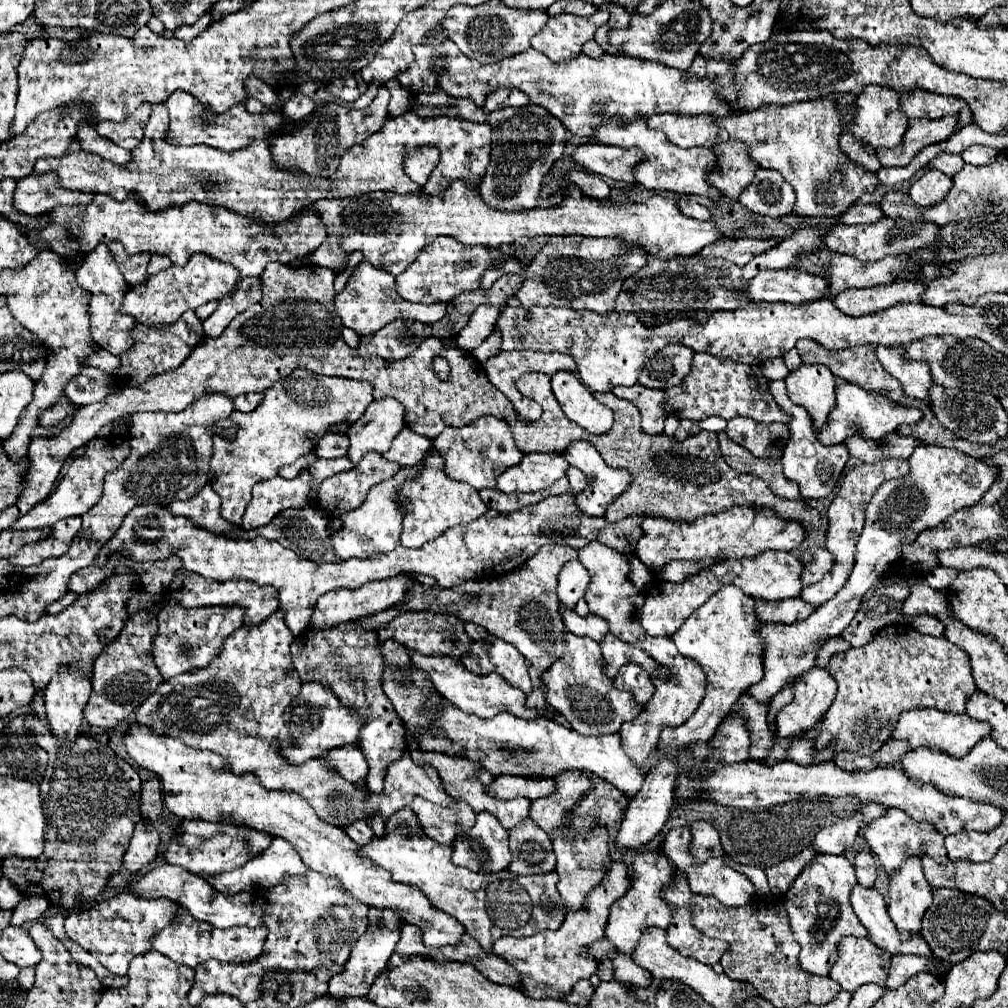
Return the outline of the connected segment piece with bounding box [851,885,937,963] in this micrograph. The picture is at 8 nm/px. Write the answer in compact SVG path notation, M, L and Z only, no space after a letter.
M855 885L851 893L851 905L855 915L867 929L869 939L877 947L889 949L891 955L921 955L927 957L931 963L937 963L927 941L921 935L911 935L907 941L901 939L901 933L887 913L887 903L877 889L865 889L861 885Z

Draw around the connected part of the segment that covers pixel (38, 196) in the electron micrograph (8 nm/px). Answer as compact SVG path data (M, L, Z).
M29 175L17 181L15 195L13 195L13 203L17 205L17 209L25 215L41 215L57 205L81 205L81 203L89 203L89 199L93 199L91 193L81 193L81 191L67 191L61 185L57 185L53 175Z

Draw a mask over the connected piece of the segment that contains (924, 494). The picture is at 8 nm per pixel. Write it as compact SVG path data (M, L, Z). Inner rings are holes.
M919 445L909 457L911 471L903 479L891 479L879 485L875 491L867 513L865 527L857 541L855 565L853 571L843 585L843 589L825 605L817 607L805 621L799 623L763 623L757 631L757 637L763 647L763 679L751 685L745 693L753 697L757 703L769 703L773 695L777 695L789 679L799 677L809 671L815 663L815 653L829 637L841 635L849 625L853 615L859 609L861 597L873 585L873 581L895 561L903 547L913 543L917 535L933 525L939 525L955 511L975 505L989 485L997 477L997 469L985 465L983 461L969 457L957 449L947 449L941 445Z

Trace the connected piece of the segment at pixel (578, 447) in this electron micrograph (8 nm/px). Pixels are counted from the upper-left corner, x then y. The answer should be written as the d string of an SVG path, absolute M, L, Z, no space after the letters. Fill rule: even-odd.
M583 439L573 441L573 443L565 449L565 457L567 457L567 461L569 461L571 467L579 469L579 471L585 475L587 485L585 485L583 491L579 491L579 493L575 495L575 505L577 505L585 515L603 515L603 513L605 513L605 507L607 507L617 495L621 495L621 493L627 489L627 485L631 483L631 475L629 475L627 471L623 471L623 469L613 469L613 467L609 467L609 465L601 459L599 451L593 449L593 445L591 445L589 441L583 441Z

